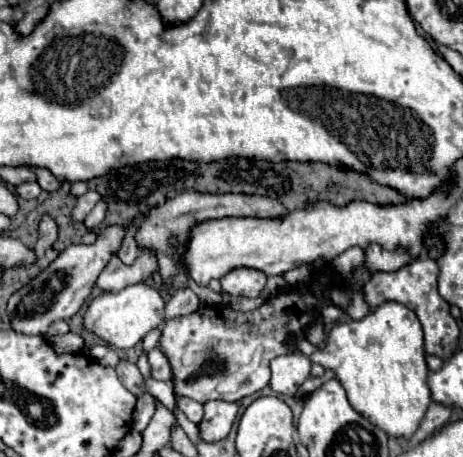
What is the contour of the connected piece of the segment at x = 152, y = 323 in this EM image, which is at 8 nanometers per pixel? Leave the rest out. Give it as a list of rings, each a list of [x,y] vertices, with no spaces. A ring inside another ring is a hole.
[[[142,281],[122,289],[120,293],[102,293],[100,297],[96,297],[88,305],[88,311],[84,313],[84,327],[100,335],[104,343],[112,347],[130,349],[164,321],[164,309],[166,309],[166,303],[160,291]]]

